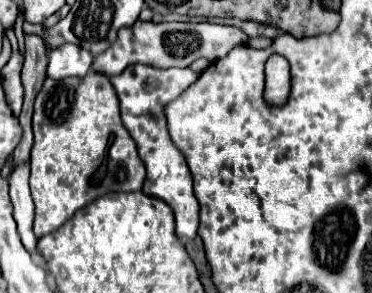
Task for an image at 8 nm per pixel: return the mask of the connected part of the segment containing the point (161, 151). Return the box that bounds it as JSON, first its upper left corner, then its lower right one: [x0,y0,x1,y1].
[112,66,198,240]

